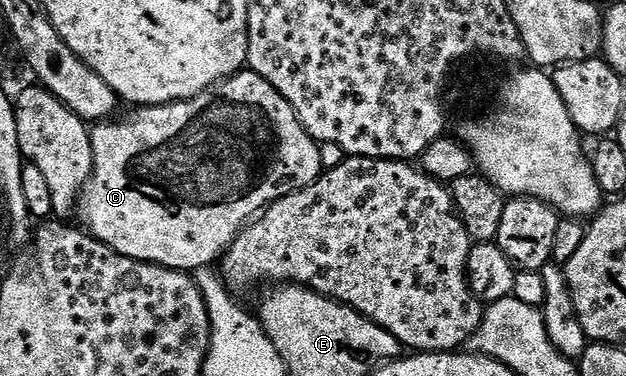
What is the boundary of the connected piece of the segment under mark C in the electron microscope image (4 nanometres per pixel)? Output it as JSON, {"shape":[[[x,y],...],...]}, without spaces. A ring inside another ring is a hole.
{"shape":[[[248,69],[238,71],[229,79],[222,79],[220,83],[199,93],[194,99],[184,99],[178,103],[164,103],[158,107],[137,107],[130,111],[133,112],[130,113],[129,119],[123,120],[122,123],[106,121],[92,128],[95,165],[93,176],[89,178],[83,198],[80,200],[79,211],[80,214],[85,214],[84,226],[94,239],[115,249],[115,253],[123,257],[131,257],[135,261],[154,263],[172,271],[186,273],[216,264],[225,250],[233,244],[241,228],[246,226],[254,216],[264,211],[269,204],[311,185],[323,173],[319,144],[307,133],[307,129],[303,129],[295,109],[291,109],[289,102],[274,87],[267,85],[267,81],[259,77],[259,73]]]}

